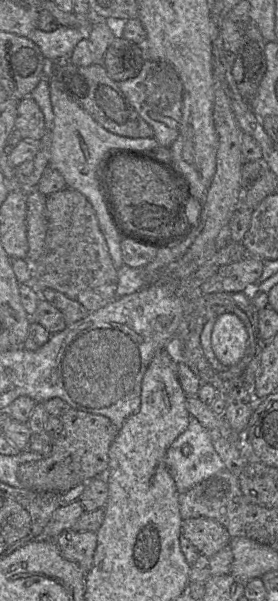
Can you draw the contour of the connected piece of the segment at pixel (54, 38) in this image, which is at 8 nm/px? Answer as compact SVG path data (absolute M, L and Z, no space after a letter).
M58 26L52 32L45 32L36 27L26 38L39 47L47 63L55 63L60 60L68 60L76 45L81 40L88 40L87 30L89 29Z

